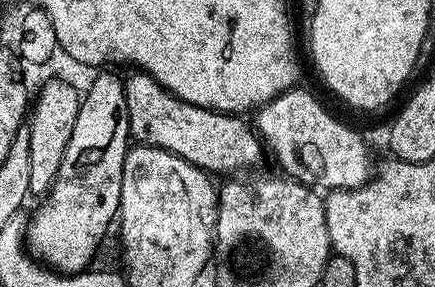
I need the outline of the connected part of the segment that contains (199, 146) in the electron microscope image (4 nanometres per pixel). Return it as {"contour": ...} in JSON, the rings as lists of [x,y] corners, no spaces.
{"contour":[[[132,72],[135,73],[123,80],[123,89],[131,135],[138,143],[169,150],[208,174],[243,174],[258,169],[255,167],[262,162],[265,148],[258,131],[248,121],[248,125],[243,121],[246,119],[193,106],[163,89],[148,72]]]}

